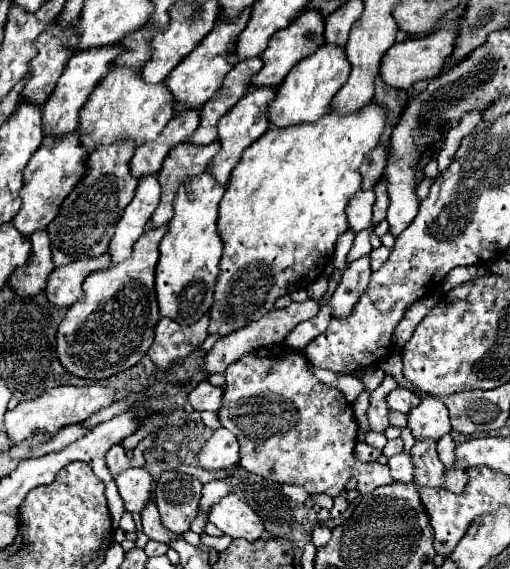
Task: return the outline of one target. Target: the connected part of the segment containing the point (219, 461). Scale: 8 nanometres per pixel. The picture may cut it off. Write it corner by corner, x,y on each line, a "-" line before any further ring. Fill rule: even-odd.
219,427
217,431
213,431
211,439
199,451
199,461
201,461
201,467
209,471
227,469
235,465
239,461
237,437
225,427

